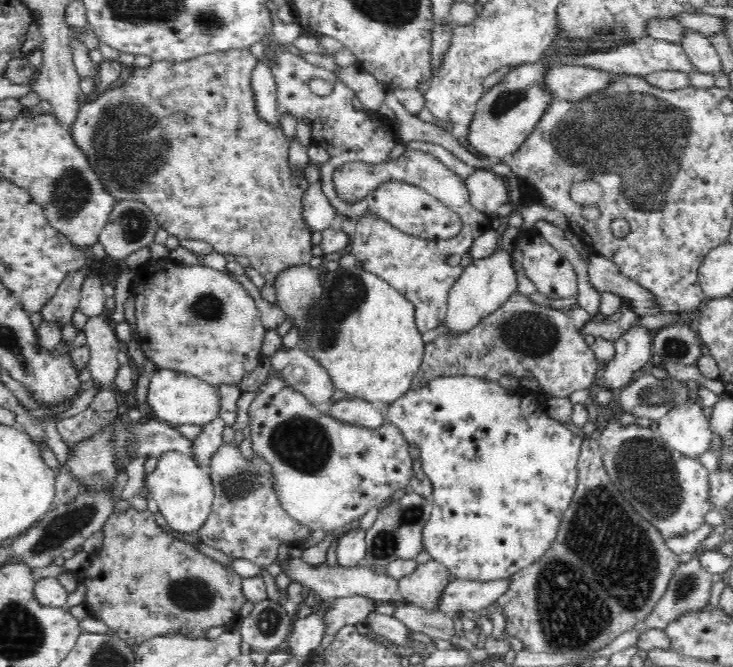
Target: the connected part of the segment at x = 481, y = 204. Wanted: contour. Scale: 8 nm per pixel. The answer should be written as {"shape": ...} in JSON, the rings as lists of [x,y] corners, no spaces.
{"shape":[[[475,169],[465,179],[469,200],[476,211],[491,215],[503,204],[508,203],[509,193],[503,177],[486,169]]]}

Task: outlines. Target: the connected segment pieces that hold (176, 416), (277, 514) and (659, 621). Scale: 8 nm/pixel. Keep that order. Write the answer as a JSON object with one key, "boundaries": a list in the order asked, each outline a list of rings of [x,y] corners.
{"boundaries":[[[[158,369],[150,374],[146,402],[152,408],[156,420],[170,426],[189,424],[204,428],[208,422],[219,417],[221,396],[215,386],[196,377],[178,373],[176,370]]],[[[223,444],[209,457],[209,478],[212,480],[212,506],[208,518],[200,527],[201,542],[222,551],[230,558],[244,558],[260,568],[276,562],[282,546],[300,547],[312,538],[313,530],[292,520],[278,503],[272,466],[255,454],[248,460],[236,444]]],[[[694,556],[690,562],[680,564],[673,570],[673,575],[664,591],[663,597],[654,605],[652,612],[641,624],[641,629],[665,630],[673,621],[688,613],[696,613],[708,605],[710,594],[712,594],[712,575],[700,564],[698,556]]]]}

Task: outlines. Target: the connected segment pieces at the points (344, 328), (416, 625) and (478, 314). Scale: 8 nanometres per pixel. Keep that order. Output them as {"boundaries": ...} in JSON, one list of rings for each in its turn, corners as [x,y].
{"boundaries":[[[[352,265],[352,266],[349,266],[349,267],[344,267],[344,266],[339,266],[339,267],[338,267],[338,269],[336,269],[336,270],[334,270],[334,271],[328,271],[328,273],[327,273],[327,274],[326,274],[326,277],[325,277],[325,278],[323,278],[323,282],[322,282],[322,296],[320,296],[320,300],[318,300],[318,302],[316,302],[316,304],[314,304],[314,306],[312,306],[312,308],[310,308],[310,311],[309,311],[309,312],[308,312],[308,321],[310,321],[310,330],[306,330],[306,338],[303,338],[303,336],[302,336],[302,339],[306,339],[306,344],[304,344],[304,345],[303,345],[303,348],[304,348],[304,350],[305,350],[305,351],[306,351],[306,352],[307,352],[307,354],[308,354],[308,355],[310,355],[310,356],[311,356],[311,357],[312,357],[312,358],[314,358],[314,359],[316,359],[316,360],[317,360],[317,361],[318,361],[318,363],[320,363],[320,365],[322,365],[322,367],[324,367],[324,369],[326,369],[326,371],[328,371],[328,374],[329,374],[329,375],[330,375],[330,378],[331,378],[331,381],[332,381],[332,382],[333,382],[333,386],[334,386],[334,387],[335,387],[335,388],[336,388],[336,389],[337,389],[337,388],[338,388],[338,390],[342,390],[342,391],[344,391],[344,392],[346,392],[346,394],[348,394],[348,395],[347,395],[347,396],[350,396],[350,397],[351,397],[351,396],[352,396],[352,397],[354,397],[354,399],[361,399],[361,400],[364,400],[364,401],[365,401],[365,402],[370,402],[370,403],[374,403],[374,404],[377,404],[377,405],[379,405],[379,406],[387,406],[387,405],[389,405],[389,404],[392,404],[392,402],[395,402],[395,401],[396,401],[396,400],[398,400],[398,398],[400,398],[400,396],[402,396],[402,395],[403,395],[403,394],[404,394],[404,393],[405,393],[405,392],[406,392],[406,391],[408,391],[408,390],[409,390],[409,386],[410,386],[410,383],[411,383],[411,382],[412,382],[412,379],[413,379],[413,378],[414,378],[414,375],[415,375],[415,372],[416,372],[416,371],[417,371],[417,370],[418,370],[418,369],[419,369],[419,366],[420,366],[420,365],[421,365],[421,362],[422,362],[422,361],[423,361],[423,354],[424,354],[424,351],[425,351],[425,343],[424,343],[424,341],[422,341],[422,337],[421,337],[421,332],[420,332],[420,331],[419,331],[419,328],[418,328],[418,327],[417,327],[417,324],[416,324],[416,323],[415,323],[415,306],[414,306],[414,305],[413,305],[413,304],[412,304],[412,302],[410,302],[410,301],[409,301],[409,300],[408,300],[408,299],[407,299],[407,298],[406,298],[406,297],[405,297],[405,296],[404,296],[404,295],[403,295],[403,294],[402,294],[402,293],[401,293],[401,292],[398,292],[398,290],[396,290],[396,289],[395,289],[395,288],[392,288],[392,286],[390,286],[390,284],[388,284],[388,282],[386,282],[386,281],[385,281],[385,280],[384,280],[384,279],[383,279],[383,278],[380,278],[380,277],[379,277],[379,276],[376,276],[376,274],[372,274],[372,273],[371,273],[371,272],[368,272],[368,271],[367,271],[367,270],[364,270],[364,269],[363,269],[363,268],[357,268],[357,267],[356,267],[356,265]]],[[[391,602],[394,606],[394,616],[403,622],[414,634],[427,635],[442,640],[456,640],[456,628],[452,621],[452,614],[442,611],[425,612],[422,607],[414,604],[399,606],[398,602]]],[[[499,242],[491,255],[468,263],[448,293],[446,333],[463,332],[476,326],[485,315],[502,306],[509,295],[517,291],[516,280],[518,278],[516,270],[512,267],[512,257],[503,247],[499,246]]]]}

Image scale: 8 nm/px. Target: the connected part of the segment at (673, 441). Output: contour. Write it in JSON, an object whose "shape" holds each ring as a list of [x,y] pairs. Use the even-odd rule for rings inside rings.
{"shape":[[[688,399],[686,402],[673,407],[668,414],[660,418],[658,432],[664,443],[683,455],[697,458],[708,451],[714,429],[710,429],[709,421],[703,414],[703,408],[697,399]]]}

